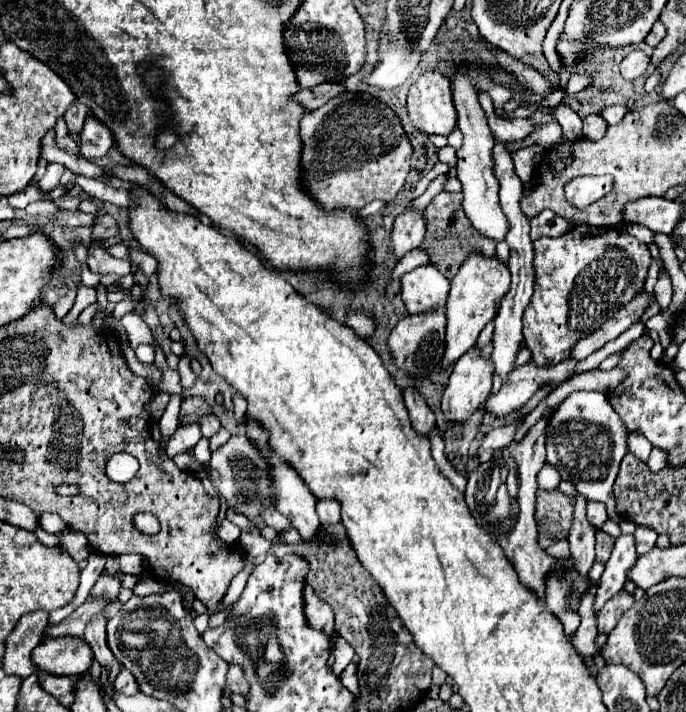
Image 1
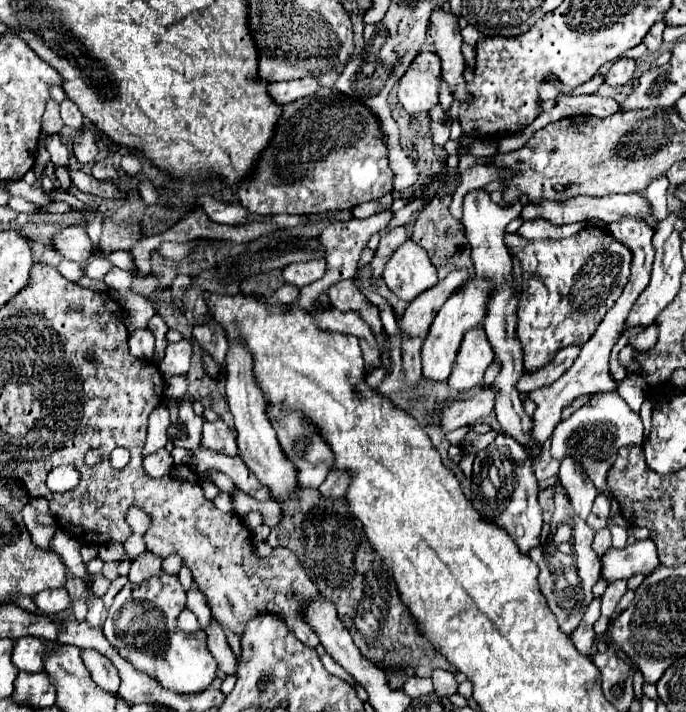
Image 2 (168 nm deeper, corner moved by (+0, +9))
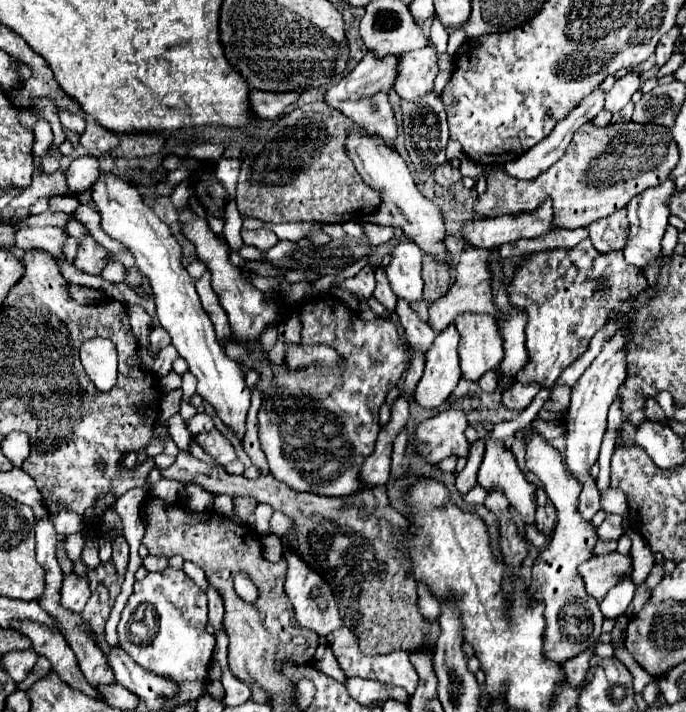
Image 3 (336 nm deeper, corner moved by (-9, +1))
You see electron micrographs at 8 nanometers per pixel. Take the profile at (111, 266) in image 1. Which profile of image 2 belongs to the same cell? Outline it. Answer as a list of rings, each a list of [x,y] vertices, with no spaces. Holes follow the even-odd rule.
[[[80,226],[58,230],[52,236],[52,244],[64,258],[74,262],[86,262],[94,254],[92,240],[88,238],[86,230]]]

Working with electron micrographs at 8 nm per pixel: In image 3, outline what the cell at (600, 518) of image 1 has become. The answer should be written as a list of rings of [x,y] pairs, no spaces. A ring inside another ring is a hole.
[[[607,514],[603,524],[595,528],[599,540],[619,540],[625,532],[623,532],[623,518],[617,514]]]

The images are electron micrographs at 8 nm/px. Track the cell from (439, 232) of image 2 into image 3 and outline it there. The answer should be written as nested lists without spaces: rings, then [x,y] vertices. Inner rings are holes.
[[[429,256],[423,260],[423,300],[425,302],[435,302],[437,298],[441,298],[449,286],[449,266],[441,266],[435,264]]]

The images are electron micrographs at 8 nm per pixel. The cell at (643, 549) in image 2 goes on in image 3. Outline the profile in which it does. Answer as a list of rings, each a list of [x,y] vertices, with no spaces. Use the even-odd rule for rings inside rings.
[[[611,552],[605,556],[591,556],[579,566],[579,576],[585,582],[585,592],[595,600],[603,600],[613,584],[633,572],[631,556]]]

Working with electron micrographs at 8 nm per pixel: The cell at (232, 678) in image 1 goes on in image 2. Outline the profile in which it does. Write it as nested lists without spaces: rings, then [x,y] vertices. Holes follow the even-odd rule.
[[[212,620],[210,628],[208,628],[206,632],[208,632],[208,648],[210,648],[212,656],[214,656],[216,662],[218,662],[218,668],[220,668],[224,674],[234,676],[234,674],[236,674],[236,664],[238,664],[238,660],[236,660],[234,652],[230,650],[222,628]]]

